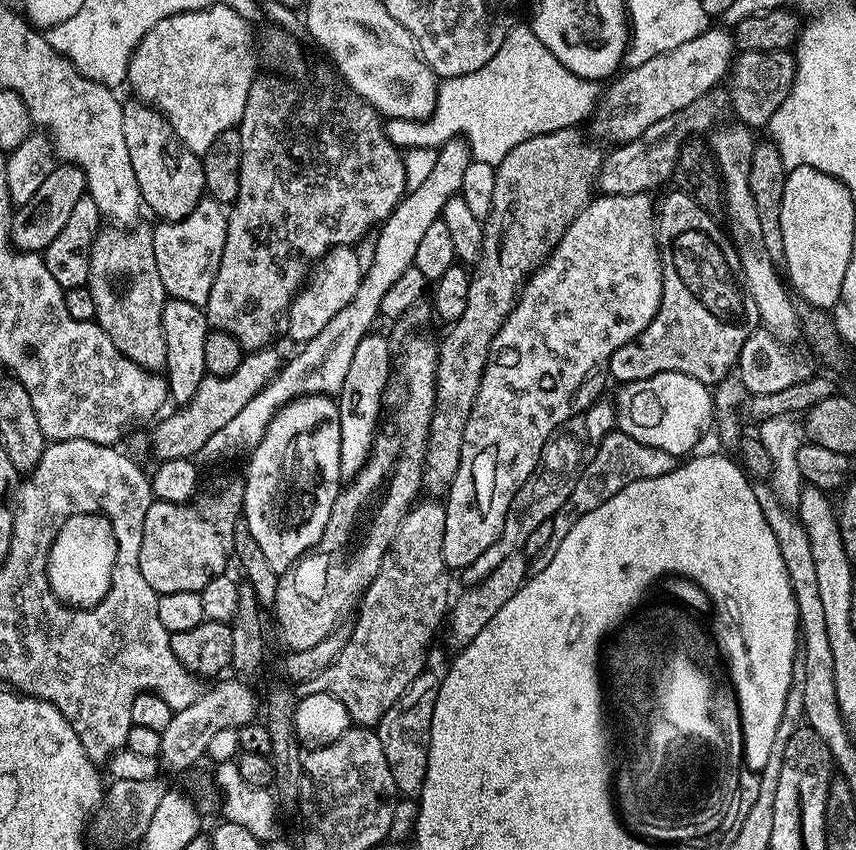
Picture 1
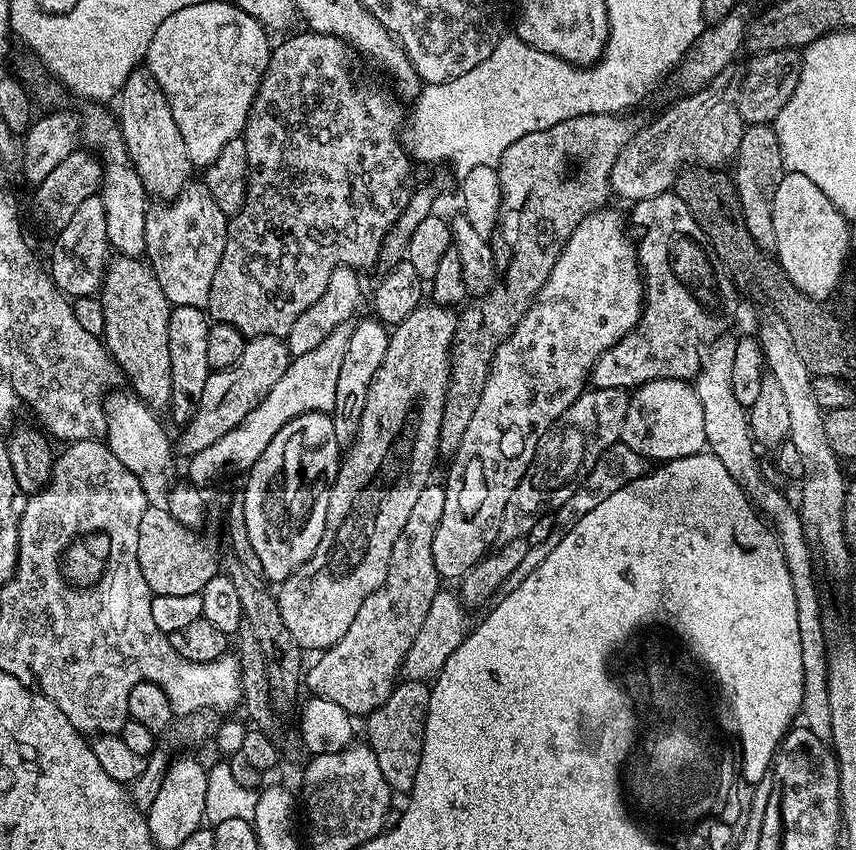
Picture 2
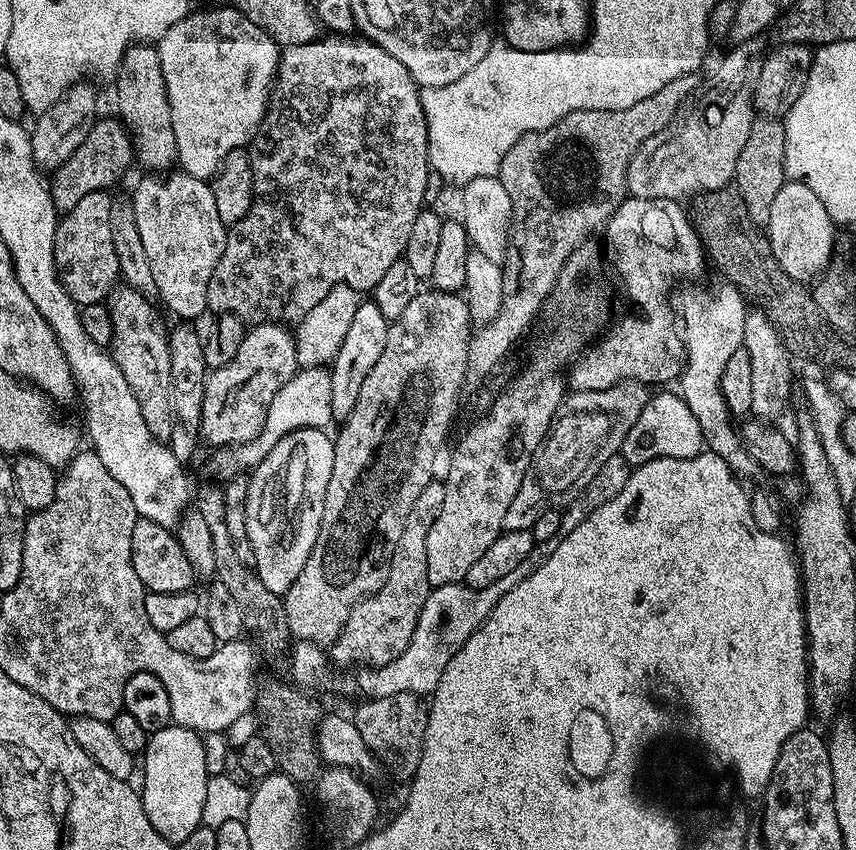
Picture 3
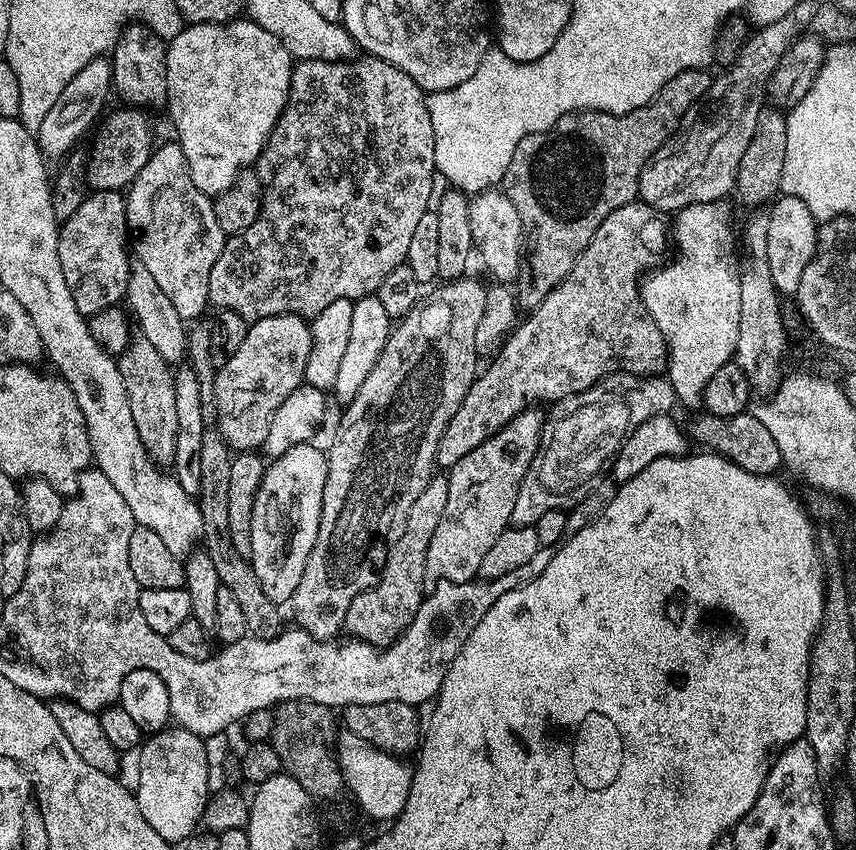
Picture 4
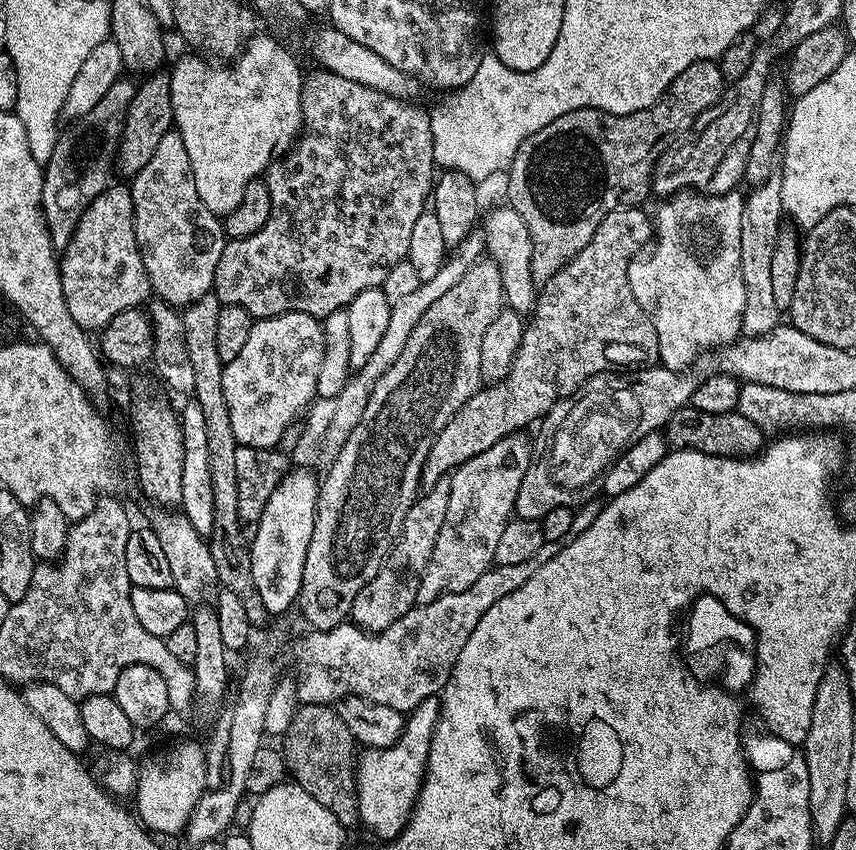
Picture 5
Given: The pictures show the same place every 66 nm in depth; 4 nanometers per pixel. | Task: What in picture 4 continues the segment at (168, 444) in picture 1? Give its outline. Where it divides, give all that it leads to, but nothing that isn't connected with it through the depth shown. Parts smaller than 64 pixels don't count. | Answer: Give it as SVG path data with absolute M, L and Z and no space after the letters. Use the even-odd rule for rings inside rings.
M271 316L249 323L242 346L234 350L234 358L218 369L214 390L216 391L216 419L220 432L228 447L236 452L251 452L266 442L270 422L282 402L294 394L296 388L304 384L304 371L312 353L312 330L309 321L303 316Z

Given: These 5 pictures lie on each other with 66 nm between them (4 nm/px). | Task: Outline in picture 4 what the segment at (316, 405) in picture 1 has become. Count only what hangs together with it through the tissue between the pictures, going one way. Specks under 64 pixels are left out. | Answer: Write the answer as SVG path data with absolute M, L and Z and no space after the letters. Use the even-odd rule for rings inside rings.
M315 443L299 444L286 454L275 457L264 471L262 486L254 500L254 518L252 519L252 569L258 574L258 582L262 582L262 590L266 598L278 606L289 603L298 590L298 582L302 582L302 570L306 570L306 562L310 558L310 550L314 550L314 542L320 525L322 514L322 490L326 486L328 458L323 451L315 448Z

